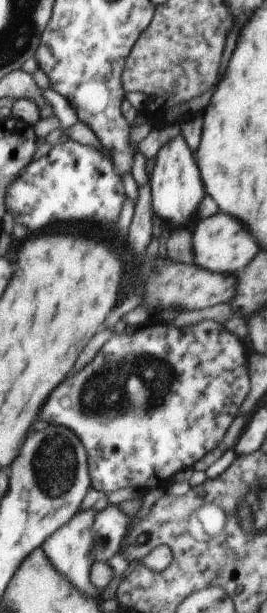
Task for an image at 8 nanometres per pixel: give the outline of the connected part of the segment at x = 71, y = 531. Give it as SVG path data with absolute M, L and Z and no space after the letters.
M85 509L75 513L67 524L63 525L51 537L47 537L47 541L41 545L41 549L47 549L47 557L51 557L51 561L55 561L55 569L59 569L59 573L69 581L69 585L73 585L79 593L83 593L85 597L97 597L97 589L93 589L89 585L89 551L93 551L93 539L91 539L91 525L94 525L95 509Z

